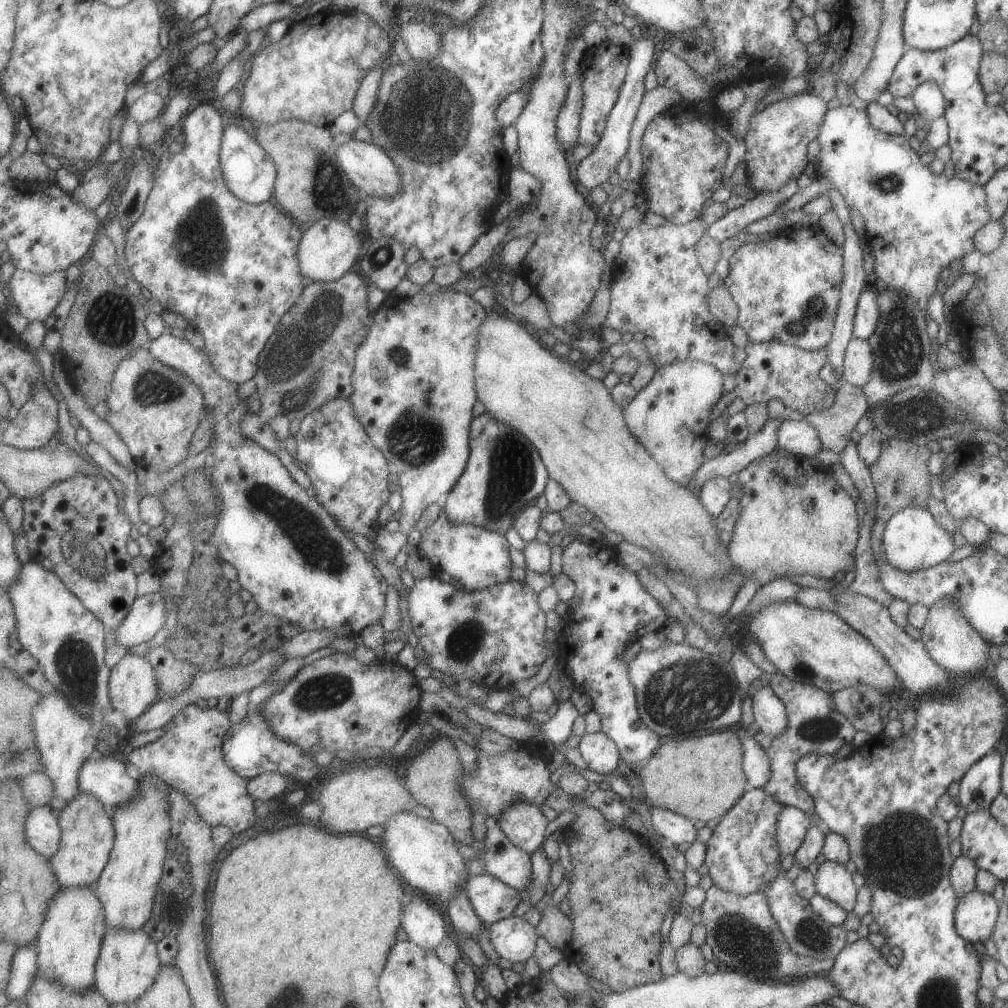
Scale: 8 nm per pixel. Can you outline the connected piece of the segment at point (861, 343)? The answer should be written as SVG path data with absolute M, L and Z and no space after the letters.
M852 337L844 352L841 376L849 384L863 388L874 372L874 356L866 340Z

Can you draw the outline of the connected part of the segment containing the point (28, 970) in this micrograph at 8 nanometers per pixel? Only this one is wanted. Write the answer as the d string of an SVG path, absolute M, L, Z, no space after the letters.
M33 941L30 945L19 948L14 956L10 984L4 1000L18 1001L26 998L39 972L38 941Z

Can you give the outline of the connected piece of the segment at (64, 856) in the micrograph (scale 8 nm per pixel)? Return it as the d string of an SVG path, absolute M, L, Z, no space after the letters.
M79 793L61 812L62 842L58 853L50 860L58 881L71 888L95 884L109 864L116 843L114 817L109 816L107 806L97 796Z

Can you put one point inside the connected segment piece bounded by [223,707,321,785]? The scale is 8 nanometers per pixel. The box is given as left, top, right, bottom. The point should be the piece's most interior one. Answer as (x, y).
(251, 747)

